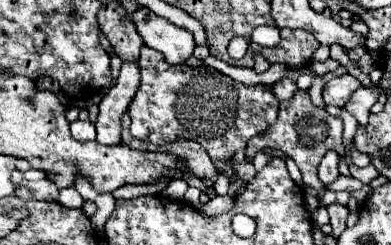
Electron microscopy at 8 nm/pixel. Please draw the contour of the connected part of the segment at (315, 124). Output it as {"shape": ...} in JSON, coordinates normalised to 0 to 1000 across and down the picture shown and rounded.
{"shape":[[[765,367],[744,408],[714,416],[714,482],[708,482],[708,498],[698,514],[688,514],[673,555],[642,563],[632,604],[627,604],[627,629],[637,645],[647,645],[673,604],[708,604],[708,612],[729,620],[765,678],[765,694],[775,710],[775,751],[790,759],[790,767],[816,776],[821,743],[811,727],[811,678],[816,678],[821,645],[831,637],[831,620],[841,604],[852,604],[872,637],[882,637],[877,498],[872,498],[872,482],[847,473],[836,449],[801,433],[801,416],[790,408],[790,376],[785,367]]]}

